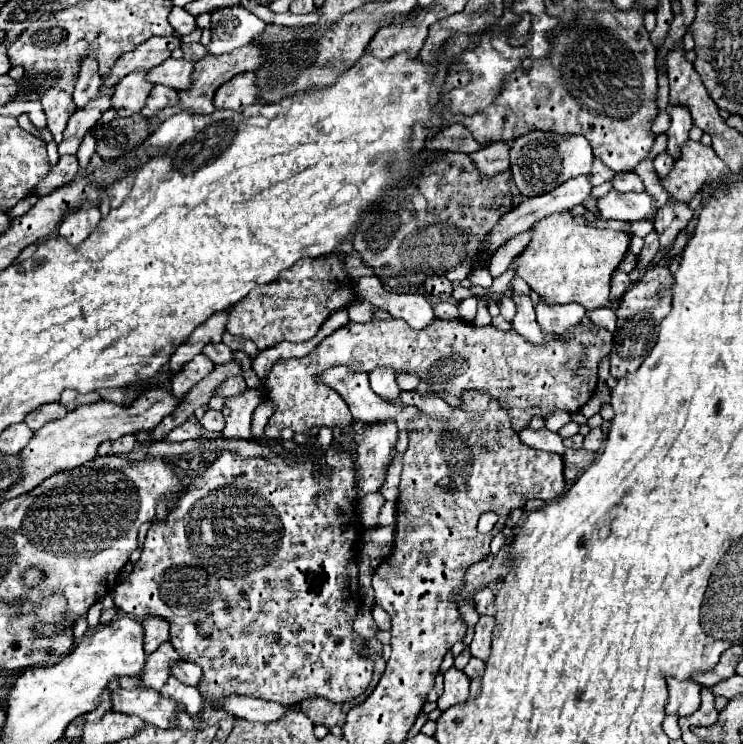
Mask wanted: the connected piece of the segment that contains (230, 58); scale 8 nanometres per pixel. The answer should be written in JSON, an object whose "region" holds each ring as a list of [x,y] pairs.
{"region":[[[251,42],[251,44],[243,46],[243,48],[237,48],[237,50],[229,52],[229,54],[205,56],[203,60],[195,62],[195,74],[191,74],[191,90],[181,90],[181,92],[179,92],[179,106],[167,106],[167,108],[163,108],[159,114],[153,114],[153,116],[151,116],[151,134],[155,132],[155,128],[157,128],[165,118],[177,114],[179,110],[187,110],[187,112],[191,112],[191,114],[211,114],[211,112],[215,110],[215,108],[213,108],[213,94],[215,94],[215,90],[217,90],[223,82],[231,80],[233,76],[243,74],[243,72],[251,72],[251,70],[255,70],[255,68],[261,66],[261,64],[263,64],[263,50],[261,50],[261,46],[255,44],[255,42]]]}

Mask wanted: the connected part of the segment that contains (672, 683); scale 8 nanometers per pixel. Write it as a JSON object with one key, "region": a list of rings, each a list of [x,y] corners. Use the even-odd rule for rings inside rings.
{"region":[[[667,678],[669,704],[667,714],[693,714],[701,706],[701,686],[693,680]]]}

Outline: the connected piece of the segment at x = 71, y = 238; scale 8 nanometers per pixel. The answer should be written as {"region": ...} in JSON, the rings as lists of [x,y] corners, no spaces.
{"region":[[[85,204],[83,208],[67,214],[67,218],[59,226],[59,236],[65,238],[71,246],[79,246],[99,224],[101,214],[93,204]]]}

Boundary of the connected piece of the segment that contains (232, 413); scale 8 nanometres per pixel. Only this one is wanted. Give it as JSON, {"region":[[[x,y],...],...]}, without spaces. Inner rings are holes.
{"region":[[[247,388],[245,392],[225,398],[223,406],[223,416],[225,416],[225,438],[241,438],[241,440],[253,440],[251,434],[251,418],[253,410],[261,404],[263,396],[259,390]]]}

